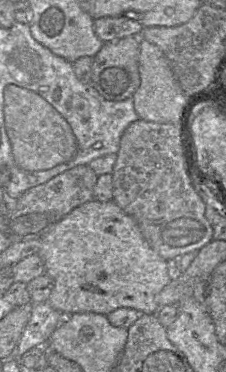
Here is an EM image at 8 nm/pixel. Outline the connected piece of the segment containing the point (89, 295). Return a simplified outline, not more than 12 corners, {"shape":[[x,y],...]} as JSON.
{"shape":[[114,201],[40,239],[64,317],[157,311],[168,262]]}

